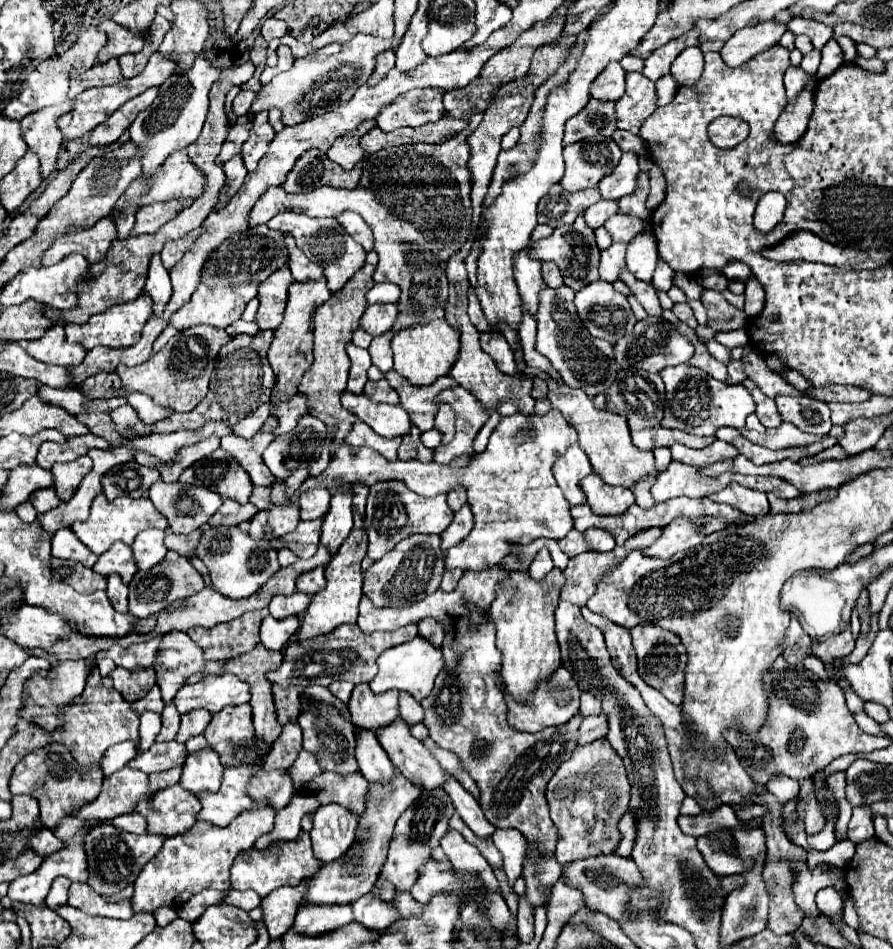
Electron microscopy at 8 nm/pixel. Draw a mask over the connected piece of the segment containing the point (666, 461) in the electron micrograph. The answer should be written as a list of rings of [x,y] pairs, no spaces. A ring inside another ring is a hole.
[[[660,447],[660,449],[654,449],[652,453],[654,453],[654,459],[656,459],[656,475],[658,475],[658,473],[662,473],[662,471],[670,465],[670,461],[672,461],[670,449]]]

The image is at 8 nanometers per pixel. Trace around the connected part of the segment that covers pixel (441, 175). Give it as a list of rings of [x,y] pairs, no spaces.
[[[472,115],[470,127],[456,133],[442,145],[398,145],[398,147],[386,147],[378,153],[370,153],[362,161],[362,177],[356,185],[356,189],[336,189],[336,187],[320,187],[310,193],[286,193],[282,187],[268,187],[266,193],[256,201],[256,205],[250,211],[248,225],[256,227],[262,223],[268,223],[272,217],[284,211],[296,211],[310,217],[336,217],[342,211],[356,211],[362,215],[362,219],[370,225],[374,233],[374,251],[378,253],[378,267],[374,271],[374,281],[390,281],[396,283],[402,289],[402,297],[398,301],[400,317],[392,331],[388,331],[388,337],[392,337],[396,331],[428,323],[432,319],[444,317],[444,307],[448,299],[448,279],[446,279],[446,263],[448,259],[462,247],[462,243],[470,235],[472,227],[472,207],[470,207],[470,173],[466,169],[468,161],[468,143],[466,137],[478,127],[482,121],[482,115]]]

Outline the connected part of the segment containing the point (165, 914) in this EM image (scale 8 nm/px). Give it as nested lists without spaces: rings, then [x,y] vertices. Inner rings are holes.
[[[164,907],[164,909],[156,909],[154,917],[156,917],[156,923],[158,923],[160,927],[164,927],[164,925],[168,925],[170,921],[174,921],[178,915],[176,915],[176,911],[174,911],[174,909]]]

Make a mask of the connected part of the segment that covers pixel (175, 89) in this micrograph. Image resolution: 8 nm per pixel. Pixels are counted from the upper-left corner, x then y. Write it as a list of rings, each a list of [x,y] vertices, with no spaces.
[[[202,51],[186,73],[170,75],[160,85],[156,101],[146,111],[138,113],[138,117],[130,125],[130,135],[132,143],[142,151],[142,177],[152,177],[174,151],[186,149],[198,139],[208,113],[208,91],[218,75],[220,69],[214,67]]]

